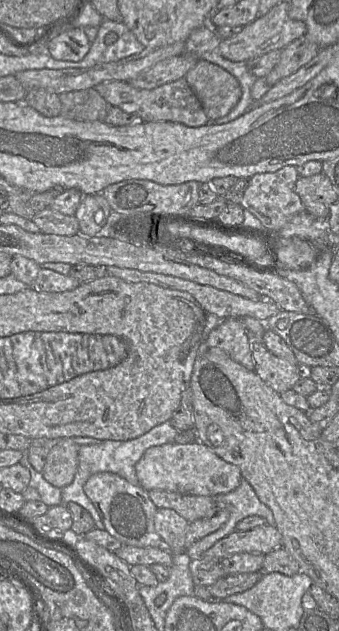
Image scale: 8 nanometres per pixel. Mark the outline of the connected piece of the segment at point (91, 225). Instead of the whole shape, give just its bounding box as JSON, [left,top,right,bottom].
[75,194,112,236]

